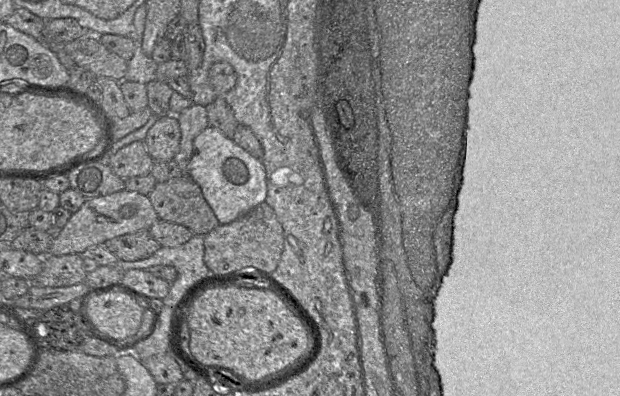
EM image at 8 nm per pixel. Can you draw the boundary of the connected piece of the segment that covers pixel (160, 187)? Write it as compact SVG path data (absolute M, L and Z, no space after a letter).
M188 174L164 182L156 182L148 196L159 219L183 225L193 235L205 235L219 225L218 219L205 200L199 185Z

